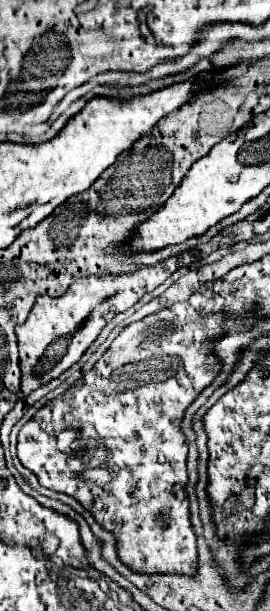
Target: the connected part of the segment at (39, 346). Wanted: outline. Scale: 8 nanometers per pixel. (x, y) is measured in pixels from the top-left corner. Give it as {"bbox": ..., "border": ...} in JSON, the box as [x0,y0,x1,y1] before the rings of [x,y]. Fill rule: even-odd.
{"bbox":[16,268,152,396],"border":[[[142,268],[134,276],[88,276],[76,280],[70,290],[60,298],[40,296],[24,324],[16,328],[18,348],[20,348],[20,368],[22,368],[22,388],[20,394],[28,396],[32,392],[32,384],[44,386],[44,380],[54,380],[62,372],[66,372],[72,364],[76,364],[88,346],[98,338],[104,324],[118,312],[116,300],[120,300],[120,288],[146,288],[152,286],[150,270]],[[58,338],[66,338],[66,354],[56,364],[38,364],[46,354],[48,346]]]}

